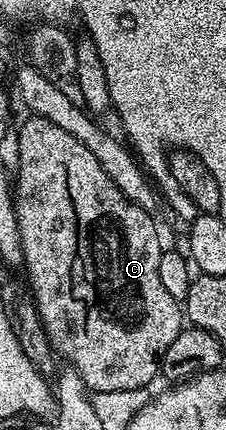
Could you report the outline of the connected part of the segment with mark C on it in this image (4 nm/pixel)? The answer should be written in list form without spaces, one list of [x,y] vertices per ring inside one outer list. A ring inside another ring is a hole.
[[[37,116],[28,117],[26,123],[18,130],[18,162],[16,168],[16,190],[26,190],[26,174],[30,174],[30,166],[46,166],[46,162],[50,162],[50,166],[66,166],[66,174],[68,176],[68,196],[74,205],[76,212],[76,220],[78,221],[78,257],[80,259],[80,270],[86,273],[86,282],[94,289],[94,303],[87,305],[84,310],[86,314],[86,331],[83,332],[82,338],[80,334],[80,345],[73,351],[74,357],[73,369],[83,378],[87,391],[99,394],[100,392],[124,392],[125,390],[140,390],[149,387],[149,382],[159,377],[160,359],[162,353],[168,348],[168,344],[172,344],[172,340],[176,340],[176,336],[184,329],[184,310],[180,305],[179,299],[172,297],[165,290],[164,284],[160,281],[160,256],[164,249],[162,238],[158,235],[158,226],[153,222],[151,211],[138,207],[136,204],[128,201],[124,193],[120,192],[120,188],[114,186],[108,174],[104,172],[104,168],[100,166],[100,161],[92,154],[76,137],[69,135],[63,128],[58,128],[56,124],[52,124],[48,119]]]

